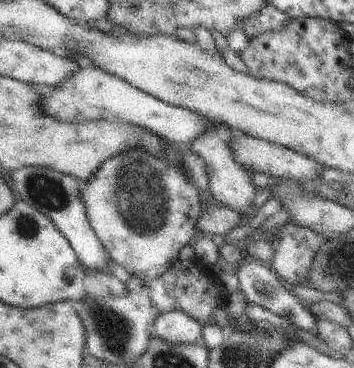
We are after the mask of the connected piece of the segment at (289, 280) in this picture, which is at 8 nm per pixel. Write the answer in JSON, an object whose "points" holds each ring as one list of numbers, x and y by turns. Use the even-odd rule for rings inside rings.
{"points":[[291,223,285,224,279,230,271,244,275,249,275,257,267,265,271,265,273,271,287,285,307,284,309,267,316,252,329,236]]}

